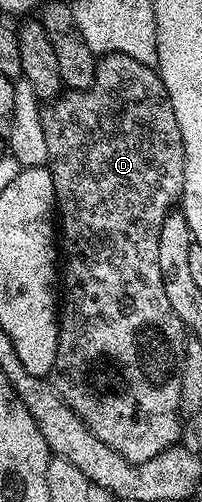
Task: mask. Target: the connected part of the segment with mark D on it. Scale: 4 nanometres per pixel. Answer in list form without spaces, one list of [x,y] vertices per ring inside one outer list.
[[[116,52],[106,53],[95,65],[95,81],[88,88],[82,90],[67,90],[55,97],[43,108],[43,125],[45,126],[45,143],[49,145],[49,154],[47,155],[46,167],[51,169],[51,177],[53,178],[53,186],[55,187],[55,203],[57,205],[57,216],[61,221],[61,248],[68,252],[67,269],[62,269],[61,284],[67,287],[67,293],[61,296],[61,315],[59,317],[59,345],[57,346],[57,358],[55,359],[55,371],[53,373],[53,387],[56,392],[62,396],[63,401],[76,412],[93,434],[97,434],[97,438],[101,438],[101,442],[105,442],[105,446],[109,446],[117,454],[121,454],[121,458],[125,458],[131,464],[140,464],[141,462],[149,462],[149,458],[157,458],[157,454],[161,454],[167,448],[176,447],[180,443],[179,435],[183,432],[184,417],[181,415],[181,374],[183,373],[183,345],[185,343],[185,329],[181,318],[177,318],[177,314],[173,310],[173,306],[169,306],[169,297],[165,294],[165,282],[161,282],[161,262],[157,260],[157,242],[161,238],[161,226],[165,222],[165,218],[170,212],[182,201],[183,187],[185,186],[185,146],[181,142],[181,126],[177,126],[177,114],[173,114],[173,102],[171,94],[165,90],[163,80],[160,78],[158,71],[150,64],[142,64],[137,62],[137,58],[129,58],[129,54],[117,54]]]

